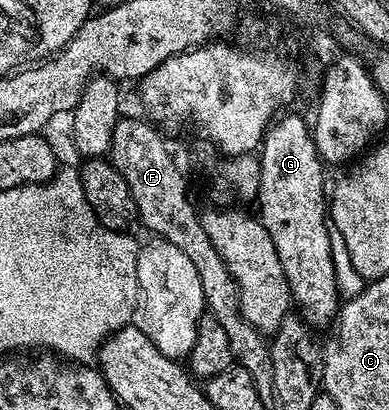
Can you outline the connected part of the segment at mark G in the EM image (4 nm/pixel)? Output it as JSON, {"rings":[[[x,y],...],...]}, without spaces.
{"rings":[[[286,114],[263,136],[258,155],[258,213],[273,240],[273,248],[277,248],[277,256],[281,260],[281,268],[285,268],[285,280],[298,313],[312,327],[330,327],[339,313],[341,297],[334,276],[333,252],[330,251],[332,227],[329,225],[329,202],[325,192],[323,196],[325,163],[315,147],[308,119],[306,122],[295,114]]]}

